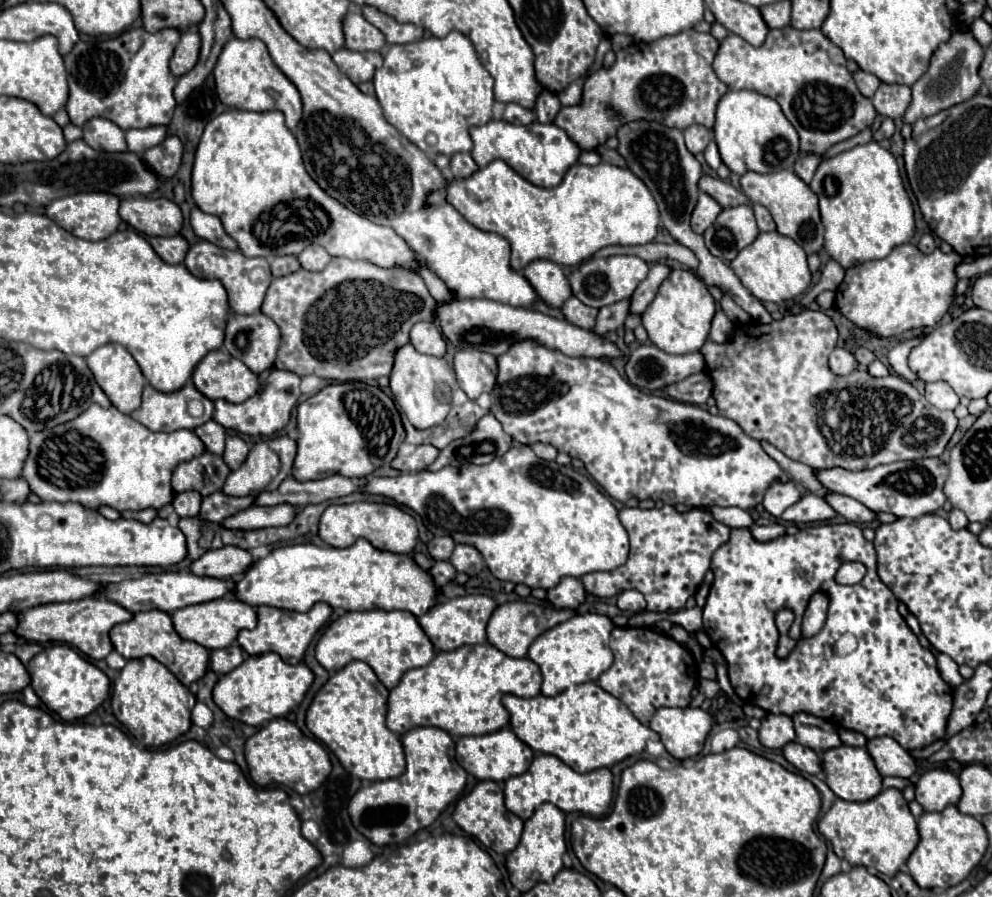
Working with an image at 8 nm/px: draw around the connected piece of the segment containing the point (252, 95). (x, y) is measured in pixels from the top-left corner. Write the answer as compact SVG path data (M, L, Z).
M231 38L213 70L217 94L223 104L237 110L281 110L285 114L287 128L295 128L301 120L301 96L299 90L287 80L287 76L273 64L267 46L259 38L239 40Z

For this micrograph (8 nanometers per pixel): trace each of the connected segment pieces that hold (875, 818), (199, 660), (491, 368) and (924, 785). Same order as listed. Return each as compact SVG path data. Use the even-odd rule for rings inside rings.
M895 788L883 790L867 802L847 802L837 798L831 810L819 820L817 828L833 844L833 850L839 858L849 860L853 866L875 868L891 878L919 844L917 820L909 812L909 804L903 794Z
M149 610L149 612L137 612L135 618L131 622L123 622L117 624L111 630L111 642L113 648L125 658L143 658L143 656L153 656L155 660L159 660L161 664L165 664L181 684L191 686L193 682L197 682L199 678L205 676L205 672L209 670L209 650L203 648L197 642L189 642L183 640L171 622L171 616L163 610Z
M459 350L455 354L455 372L459 388L471 400L477 400L479 394L491 392L497 378L497 358L481 350Z
M929 770L915 784L915 800L925 812L941 812L961 798L959 778L947 770Z

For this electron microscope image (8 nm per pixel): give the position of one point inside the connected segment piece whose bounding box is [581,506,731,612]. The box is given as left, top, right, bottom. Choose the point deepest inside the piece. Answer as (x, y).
(670, 552)

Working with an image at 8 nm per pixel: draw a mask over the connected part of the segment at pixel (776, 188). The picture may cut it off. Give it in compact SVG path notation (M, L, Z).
M781 170L781 172L771 172L771 174L745 172L741 176L739 184L741 184L743 194L751 202L761 204L771 212L779 234L793 238L807 254L821 250L821 246L823 246L823 224L819 218L817 196L809 188L809 184L805 184L795 172L791 172L791 170Z

